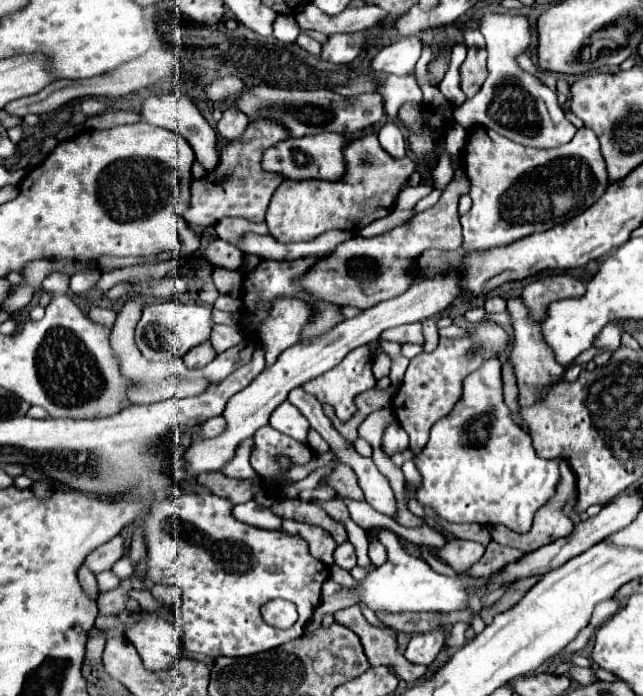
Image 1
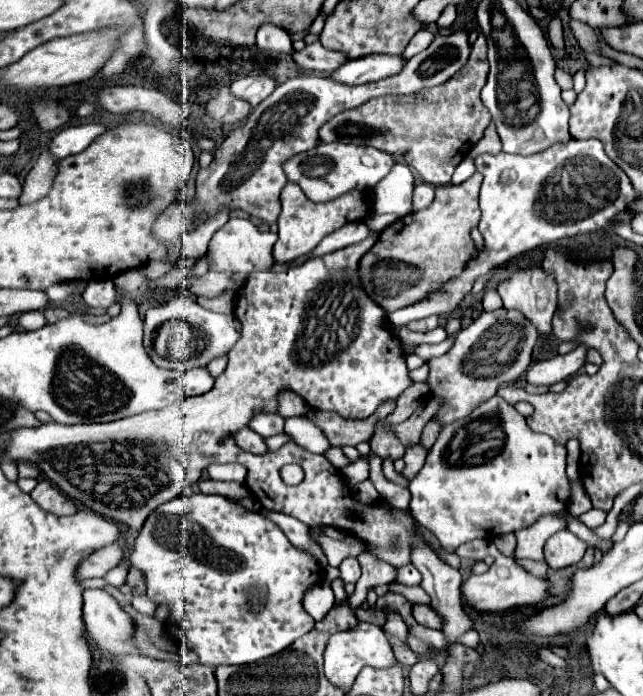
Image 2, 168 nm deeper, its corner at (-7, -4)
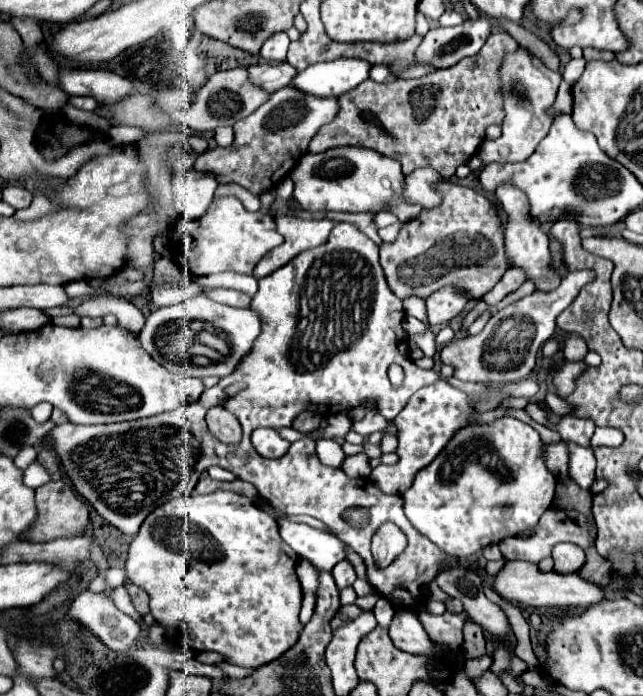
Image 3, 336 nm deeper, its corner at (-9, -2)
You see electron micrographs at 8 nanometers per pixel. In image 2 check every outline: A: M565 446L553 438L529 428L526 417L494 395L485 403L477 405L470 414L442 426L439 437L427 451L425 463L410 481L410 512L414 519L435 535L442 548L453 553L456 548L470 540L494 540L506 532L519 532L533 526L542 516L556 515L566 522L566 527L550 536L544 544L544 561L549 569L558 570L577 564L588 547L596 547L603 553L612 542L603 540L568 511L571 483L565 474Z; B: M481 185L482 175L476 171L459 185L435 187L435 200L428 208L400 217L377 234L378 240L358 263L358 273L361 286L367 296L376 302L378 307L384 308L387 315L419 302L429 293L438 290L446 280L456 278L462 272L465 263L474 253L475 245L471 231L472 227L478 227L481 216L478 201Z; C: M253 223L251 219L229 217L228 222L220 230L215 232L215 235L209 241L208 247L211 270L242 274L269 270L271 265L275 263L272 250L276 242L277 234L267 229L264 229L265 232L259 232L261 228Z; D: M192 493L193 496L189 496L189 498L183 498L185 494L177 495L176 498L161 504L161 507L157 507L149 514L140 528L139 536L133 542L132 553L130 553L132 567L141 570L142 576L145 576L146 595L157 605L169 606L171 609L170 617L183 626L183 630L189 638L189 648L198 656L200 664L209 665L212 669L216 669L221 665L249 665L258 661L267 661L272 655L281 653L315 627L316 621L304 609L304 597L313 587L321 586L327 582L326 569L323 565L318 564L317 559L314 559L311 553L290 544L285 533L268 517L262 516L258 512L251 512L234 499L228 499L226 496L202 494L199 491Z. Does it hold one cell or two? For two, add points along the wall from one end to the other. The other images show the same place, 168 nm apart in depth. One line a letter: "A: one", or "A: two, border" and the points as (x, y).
A: two, border (565, 527), (577, 537), (588, 546)
B: one
C: one
D: one

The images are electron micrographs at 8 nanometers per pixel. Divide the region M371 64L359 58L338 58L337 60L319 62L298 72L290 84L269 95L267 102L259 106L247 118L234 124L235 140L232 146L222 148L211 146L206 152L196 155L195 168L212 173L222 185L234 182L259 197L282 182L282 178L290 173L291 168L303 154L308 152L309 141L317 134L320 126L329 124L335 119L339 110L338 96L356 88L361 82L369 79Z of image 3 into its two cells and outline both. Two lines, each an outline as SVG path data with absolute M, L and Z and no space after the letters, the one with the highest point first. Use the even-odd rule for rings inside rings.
M359 58L319 62L298 72L288 86L317 98L338 98L369 79L371 64Z
M287 85L269 95L267 102L247 118L234 124L232 146L213 145L206 152L197 154L195 168L212 173L222 185L234 182L259 197L282 182L299 158L308 152L309 141L320 126L335 119L338 110L338 98L317 98Z

